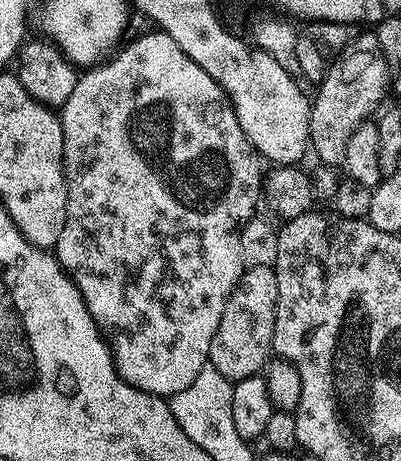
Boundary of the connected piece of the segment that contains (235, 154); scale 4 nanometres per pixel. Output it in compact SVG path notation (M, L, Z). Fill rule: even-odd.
M162 32L143 34L135 38L127 47L116 49L106 60L84 69L78 75L76 86L65 104L61 107L59 123L63 129L63 175L67 178L67 219L61 236L53 247L64 270L71 275L85 300L99 331L107 339L111 354L115 357L115 367L122 378L133 388L158 398L171 399L177 392L193 384L197 372L209 364L209 344L221 324L221 312L225 312L227 297L239 282L245 269L241 260L241 224L256 213L255 205L260 205L261 191L265 181L264 163L253 144L241 132L237 112L227 93L201 68L193 64L185 52L173 40L173 36Z

